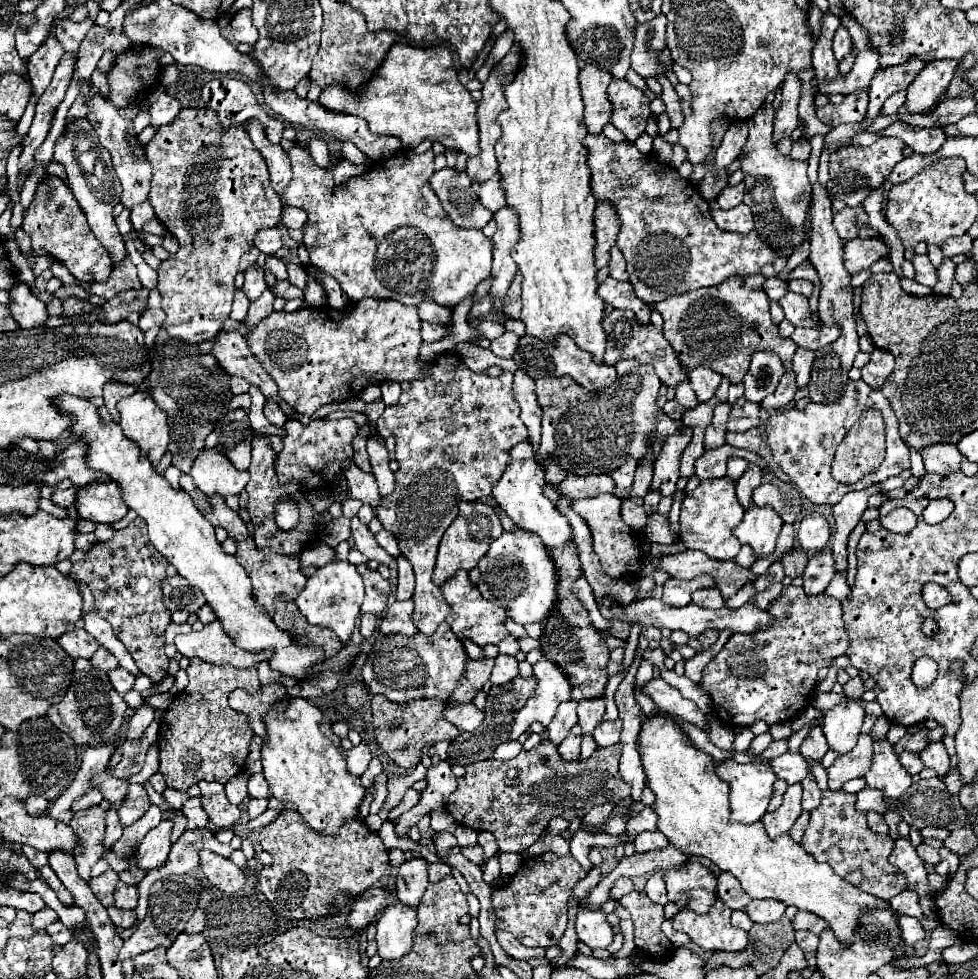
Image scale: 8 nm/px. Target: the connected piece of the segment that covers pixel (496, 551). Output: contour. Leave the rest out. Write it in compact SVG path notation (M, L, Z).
M519 526L511 532L503 530L503 534L491 542L477 568L481 572L481 580L477 584L481 596L505 608L507 616L517 624L547 620L557 596L557 574L539 536L533 536L533 532Z

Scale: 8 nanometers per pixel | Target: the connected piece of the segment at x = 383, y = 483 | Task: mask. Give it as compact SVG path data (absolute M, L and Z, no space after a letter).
M369 436L367 454L369 454L369 462L371 462L371 474L375 476L375 480L379 484L381 496L389 496L389 492L393 492L395 478L389 468L389 452L387 452L385 444L381 440L377 440L375 436Z

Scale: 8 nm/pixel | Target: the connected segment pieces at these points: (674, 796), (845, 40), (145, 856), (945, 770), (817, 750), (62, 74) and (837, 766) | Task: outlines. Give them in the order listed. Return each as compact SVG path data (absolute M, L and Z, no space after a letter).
M669 714L647 716L645 722L641 722L637 750L645 768L647 786L655 794L651 808L659 816L657 830L661 830L677 850L689 856L709 858L723 872L731 872L751 898L781 900L787 906L797 906L799 910L821 916L845 946L851 944L853 930L865 908L889 908L889 902L881 902L881 898L869 896L841 880L833 874L829 864L813 860L789 834L781 834L773 840L761 822L733 822L729 784L715 776L713 756L695 748Z
M839 26L833 38L833 54L841 62L849 52L851 52L851 36L845 26Z
M161 820L161 824L157 828L147 832L147 836L143 838L141 846L135 852L139 868L153 870L153 868L159 868L165 864L169 850L171 850L171 842L169 842L171 828L173 828L171 820Z
M931 742L919 756L927 768L933 768L937 772L937 778L945 778L949 774L951 764L943 742Z
M817 726L803 740L803 744L799 748L799 754L811 764L811 762L821 762L821 758L825 756L827 750L829 750L829 746L827 746L827 740L823 736L823 730Z
M63 54L61 62L55 68L51 84L47 86L45 94L39 98L33 124L29 128L27 138L23 140L23 152L21 152L21 158L19 158L19 168L25 168L33 160L35 150L43 144L45 136L49 134L51 120L53 120L53 116L55 116L59 104L63 102L65 92L71 84L71 78L73 78L73 72L75 72L75 62L77 62L77 58L69 58L69 54Z
M862 735L858 738L857 746L839 756L831 768L827 768L829 774L829 788L831 790L841 790L843 784L851 778L861 778L869 770L871 758L873 758L873 740L869 735Z

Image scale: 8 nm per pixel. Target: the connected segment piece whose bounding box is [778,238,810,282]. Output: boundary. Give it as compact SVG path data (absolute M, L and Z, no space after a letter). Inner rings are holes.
M806 238L804 242L797 247L795 253L788 259L785 268L779 273L778 277L788 282L788 274L799 266L803 261L807 260L810 254L810 243Z

